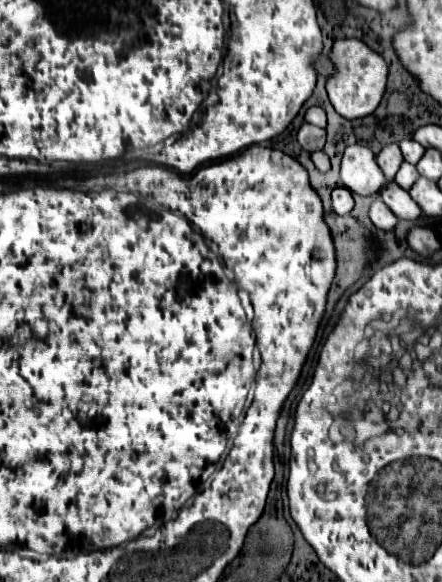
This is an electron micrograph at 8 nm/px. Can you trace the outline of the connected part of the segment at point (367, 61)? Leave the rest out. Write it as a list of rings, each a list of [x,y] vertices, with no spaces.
[[[337,39],[331,47],[329,59],[335,67],[335,73],[325,83],[331,105],[345,119],[359,119],[371,115],[385,93],[387,63],[359,39]]]

